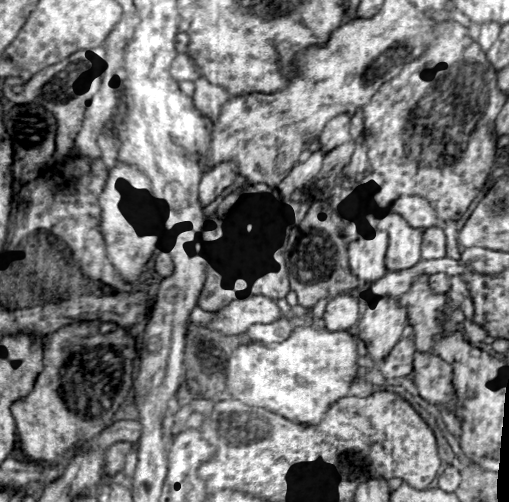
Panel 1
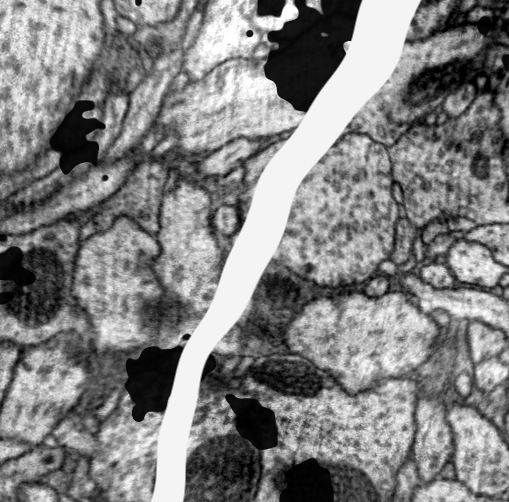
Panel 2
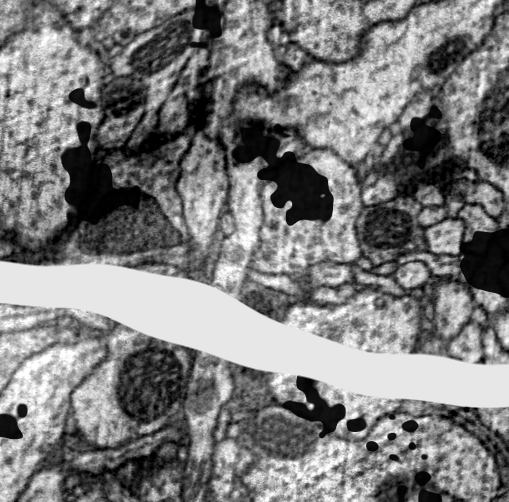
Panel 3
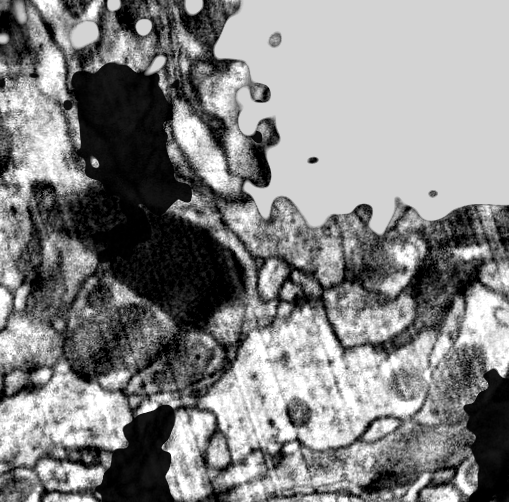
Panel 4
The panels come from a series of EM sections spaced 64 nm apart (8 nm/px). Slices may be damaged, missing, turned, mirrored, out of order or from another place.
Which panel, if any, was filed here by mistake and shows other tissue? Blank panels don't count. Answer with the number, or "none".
4

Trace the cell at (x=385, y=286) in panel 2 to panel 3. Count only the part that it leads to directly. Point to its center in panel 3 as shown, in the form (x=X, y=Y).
(x=322, y=295)

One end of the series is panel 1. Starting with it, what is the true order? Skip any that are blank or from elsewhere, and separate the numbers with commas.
1, 3, 2

